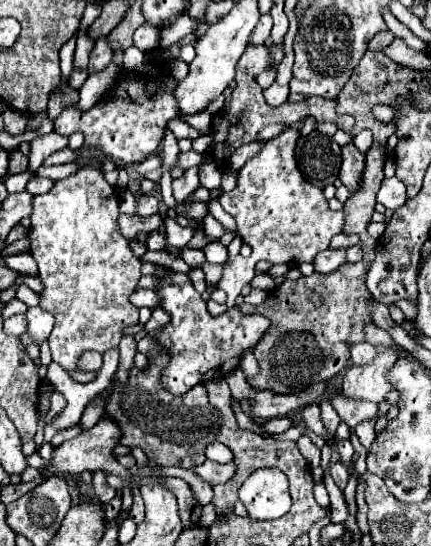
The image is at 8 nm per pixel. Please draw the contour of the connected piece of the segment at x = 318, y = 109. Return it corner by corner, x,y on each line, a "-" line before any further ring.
247,45
245,53
241,55
239,63
237,63
237,85
231,93
231,97
225,101
225,107
213,115
211,119
211,129
209,129
209,137
213,139
209,149
205,151
205,155
231,155
233,149
251,143
253,139
257,139
259,131
269,125
269,123
291,123
297,125
301,119
313,115
317,121
333,121
337,123
339,129
343,131
351,131
355,119
351,115
337,115
337,101
335,99
325,99
325,97
307,97
305,101
299,103
283,103
279,107
269,107
265,97
263,97
263,89
257,85
255,75
259,75
261,71
269,69
269,61
273,61
269,57
269,45

